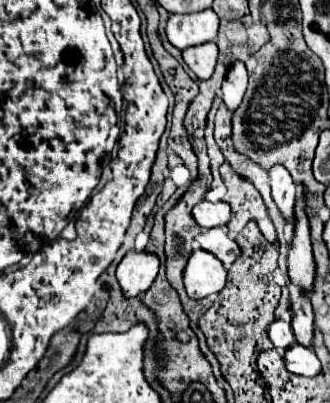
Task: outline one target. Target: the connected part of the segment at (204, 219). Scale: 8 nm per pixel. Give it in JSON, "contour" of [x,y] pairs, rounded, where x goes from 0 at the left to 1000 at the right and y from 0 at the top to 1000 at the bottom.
{"contour":[[[609,501],[585,516],[585,541],[609,566],[652,566],[652,561],[682,561],[700,546],[700,511],[688,501]]]}

